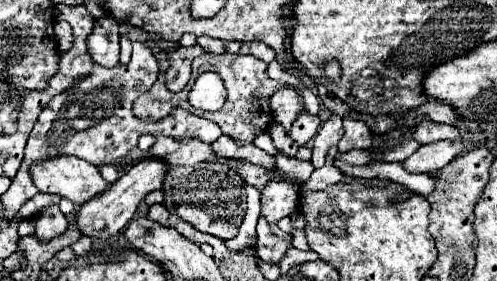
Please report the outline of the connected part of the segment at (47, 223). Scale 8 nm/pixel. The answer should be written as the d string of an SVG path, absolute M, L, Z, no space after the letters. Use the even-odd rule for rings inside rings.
M47 206L45 210L41 210L41 214L35 216L37 218L37 228L35 228L35 236L41 242L49 242L51 238L57 238L61 234L65 234L69 220L67 216L59 210L59 206Z

